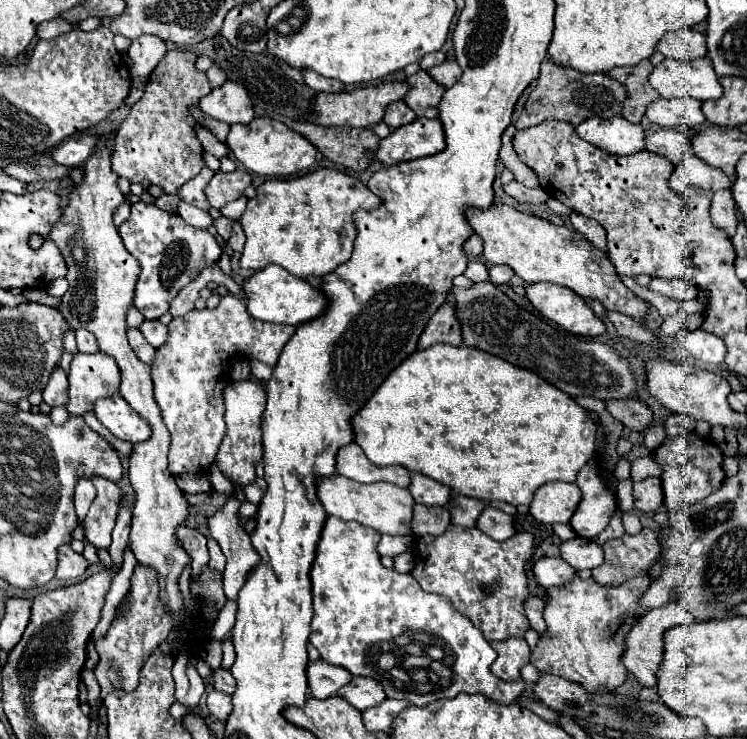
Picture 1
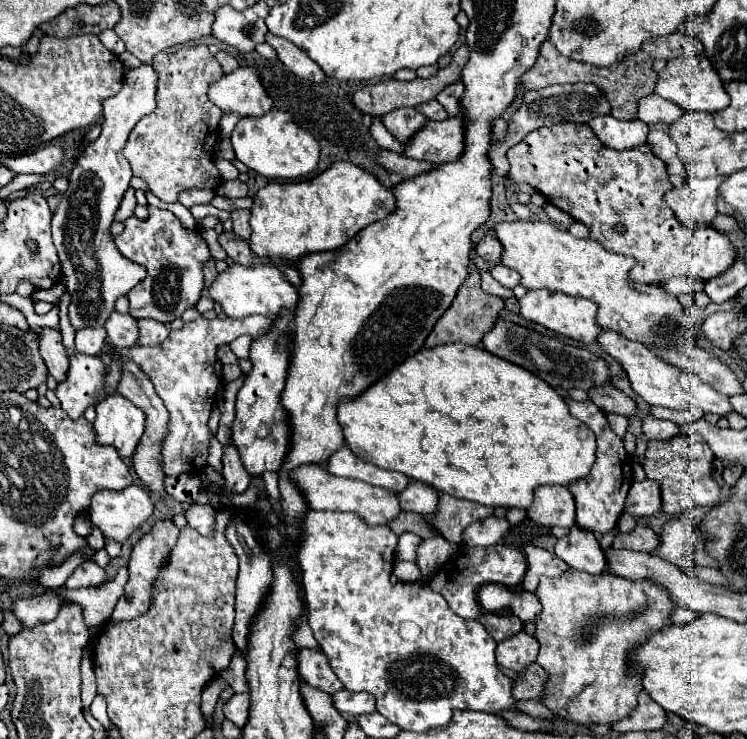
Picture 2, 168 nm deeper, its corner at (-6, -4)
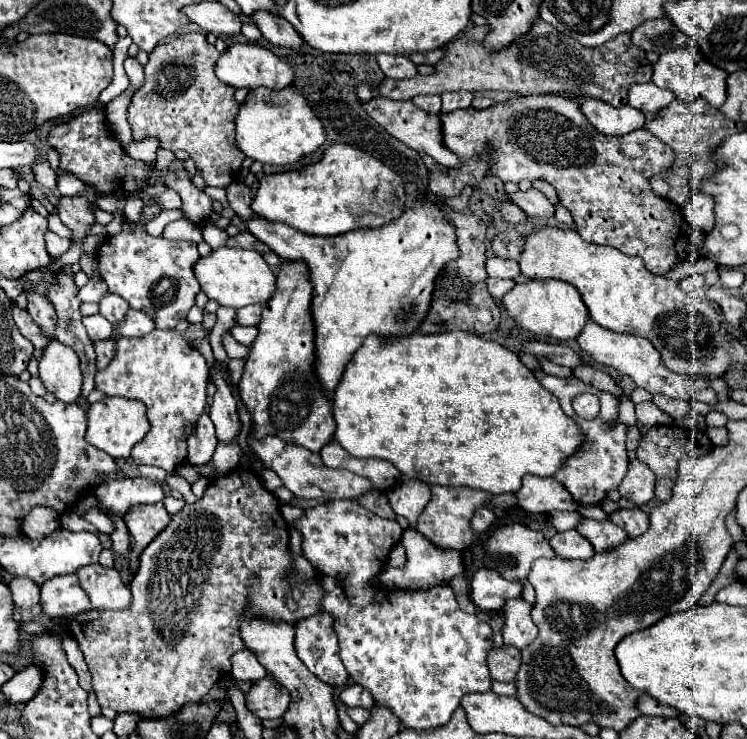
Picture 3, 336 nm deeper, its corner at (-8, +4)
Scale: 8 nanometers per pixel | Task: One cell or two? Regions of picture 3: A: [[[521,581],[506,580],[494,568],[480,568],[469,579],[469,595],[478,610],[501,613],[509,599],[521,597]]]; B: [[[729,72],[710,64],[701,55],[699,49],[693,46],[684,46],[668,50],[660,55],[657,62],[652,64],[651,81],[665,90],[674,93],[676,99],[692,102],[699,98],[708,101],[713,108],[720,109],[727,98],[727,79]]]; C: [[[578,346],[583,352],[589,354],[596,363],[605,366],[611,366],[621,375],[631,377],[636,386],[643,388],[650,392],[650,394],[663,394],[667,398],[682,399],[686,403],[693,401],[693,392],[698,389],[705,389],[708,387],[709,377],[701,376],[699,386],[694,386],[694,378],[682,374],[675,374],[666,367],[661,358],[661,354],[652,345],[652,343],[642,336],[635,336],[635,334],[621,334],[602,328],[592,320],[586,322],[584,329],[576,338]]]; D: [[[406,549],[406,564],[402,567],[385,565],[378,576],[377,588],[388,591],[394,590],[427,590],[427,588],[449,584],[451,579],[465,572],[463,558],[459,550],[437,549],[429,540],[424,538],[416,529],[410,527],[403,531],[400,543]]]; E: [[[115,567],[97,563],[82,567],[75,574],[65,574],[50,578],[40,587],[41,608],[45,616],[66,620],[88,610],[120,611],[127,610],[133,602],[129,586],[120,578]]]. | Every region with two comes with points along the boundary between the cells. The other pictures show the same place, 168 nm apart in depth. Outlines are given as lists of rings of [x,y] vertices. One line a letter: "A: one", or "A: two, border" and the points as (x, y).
A: one
B: one
C: one
D: one
E: two, border (75, 572), (81, 587), (89, 597), (91, 608)

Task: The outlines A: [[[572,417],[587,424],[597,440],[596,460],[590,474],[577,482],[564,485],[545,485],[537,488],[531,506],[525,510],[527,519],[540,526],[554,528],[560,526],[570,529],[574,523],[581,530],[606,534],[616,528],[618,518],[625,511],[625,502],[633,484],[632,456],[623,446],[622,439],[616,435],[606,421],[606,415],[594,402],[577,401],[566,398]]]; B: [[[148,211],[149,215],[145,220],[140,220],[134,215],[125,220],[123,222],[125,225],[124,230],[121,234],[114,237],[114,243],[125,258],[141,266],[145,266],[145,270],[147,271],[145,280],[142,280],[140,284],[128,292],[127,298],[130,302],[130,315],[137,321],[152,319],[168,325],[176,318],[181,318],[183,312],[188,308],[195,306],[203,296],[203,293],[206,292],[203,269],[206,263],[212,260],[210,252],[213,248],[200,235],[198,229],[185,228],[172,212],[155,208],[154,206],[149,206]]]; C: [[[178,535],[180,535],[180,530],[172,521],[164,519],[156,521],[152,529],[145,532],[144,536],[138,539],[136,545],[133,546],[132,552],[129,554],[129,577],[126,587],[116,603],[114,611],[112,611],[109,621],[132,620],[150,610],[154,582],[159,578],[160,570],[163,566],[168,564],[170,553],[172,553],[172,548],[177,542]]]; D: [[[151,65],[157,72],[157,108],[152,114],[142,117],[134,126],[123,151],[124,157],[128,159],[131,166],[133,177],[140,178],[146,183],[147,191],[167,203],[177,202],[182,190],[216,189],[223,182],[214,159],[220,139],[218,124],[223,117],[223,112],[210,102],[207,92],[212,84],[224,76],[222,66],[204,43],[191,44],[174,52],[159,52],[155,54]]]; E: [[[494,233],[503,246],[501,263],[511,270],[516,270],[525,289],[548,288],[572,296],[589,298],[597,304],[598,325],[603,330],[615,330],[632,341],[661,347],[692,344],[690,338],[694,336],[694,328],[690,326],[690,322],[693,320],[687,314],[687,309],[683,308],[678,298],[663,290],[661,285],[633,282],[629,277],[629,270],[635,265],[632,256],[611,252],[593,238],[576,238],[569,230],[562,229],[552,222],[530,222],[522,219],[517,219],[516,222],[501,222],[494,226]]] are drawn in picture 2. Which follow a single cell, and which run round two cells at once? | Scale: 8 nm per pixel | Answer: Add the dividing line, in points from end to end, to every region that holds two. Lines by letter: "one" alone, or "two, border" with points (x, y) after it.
A: two, border (566, 487), (570, 490), (575, 503), (575, 522)
B: one
C: one
D: one
E: one

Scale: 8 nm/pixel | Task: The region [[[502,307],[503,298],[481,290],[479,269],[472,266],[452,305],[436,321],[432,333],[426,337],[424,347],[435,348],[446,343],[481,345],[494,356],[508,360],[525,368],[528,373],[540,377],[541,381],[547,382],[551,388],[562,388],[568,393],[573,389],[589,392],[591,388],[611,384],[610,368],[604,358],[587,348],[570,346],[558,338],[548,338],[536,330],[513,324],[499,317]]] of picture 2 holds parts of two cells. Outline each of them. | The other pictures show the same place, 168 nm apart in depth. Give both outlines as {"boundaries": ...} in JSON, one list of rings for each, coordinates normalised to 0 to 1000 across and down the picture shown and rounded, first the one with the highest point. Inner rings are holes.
{"boundaries":[[[[632,360],[627,376],[616,387],[605,413],[584,434],[578,451],[570,456],[568,470],[582,471],[582,468],[597,464],[618,464],[628,468],[644,467],[645,456],[660,444],[660,437],[668,430],[672,415],[675,415],[673,403],[648,396],[648,392],[644,392],[641,364]]],[[[668,429],[661,434],[660,444],[645,456],[644,468],[661,482],[703,498],[707,505],[732,517],[738,525],[752,525],[760,532],[767,526],[788,530],[791,525],[818,520],[817,498],[809,484],[786,471],[763,468],[747,457],[734,457],[718,447],[687,438],[676,430]]]]}

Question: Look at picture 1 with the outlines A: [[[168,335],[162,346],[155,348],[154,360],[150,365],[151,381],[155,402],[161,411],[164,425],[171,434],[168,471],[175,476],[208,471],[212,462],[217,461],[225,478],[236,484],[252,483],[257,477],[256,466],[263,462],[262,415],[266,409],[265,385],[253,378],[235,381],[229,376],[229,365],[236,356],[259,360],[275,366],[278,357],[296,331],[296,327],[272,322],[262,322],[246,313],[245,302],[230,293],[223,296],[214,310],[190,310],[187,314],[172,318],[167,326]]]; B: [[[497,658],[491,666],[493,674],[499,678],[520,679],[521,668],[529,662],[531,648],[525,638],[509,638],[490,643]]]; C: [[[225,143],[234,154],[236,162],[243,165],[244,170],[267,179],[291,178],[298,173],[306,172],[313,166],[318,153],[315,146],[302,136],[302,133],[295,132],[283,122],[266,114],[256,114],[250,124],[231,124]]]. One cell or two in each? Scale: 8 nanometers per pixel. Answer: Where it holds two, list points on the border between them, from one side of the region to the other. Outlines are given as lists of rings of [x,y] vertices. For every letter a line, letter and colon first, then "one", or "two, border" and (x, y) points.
A: two, border (232, 380), (222, 392), (225, 433), (219, 443), (215, 460)
B: one
C: one

